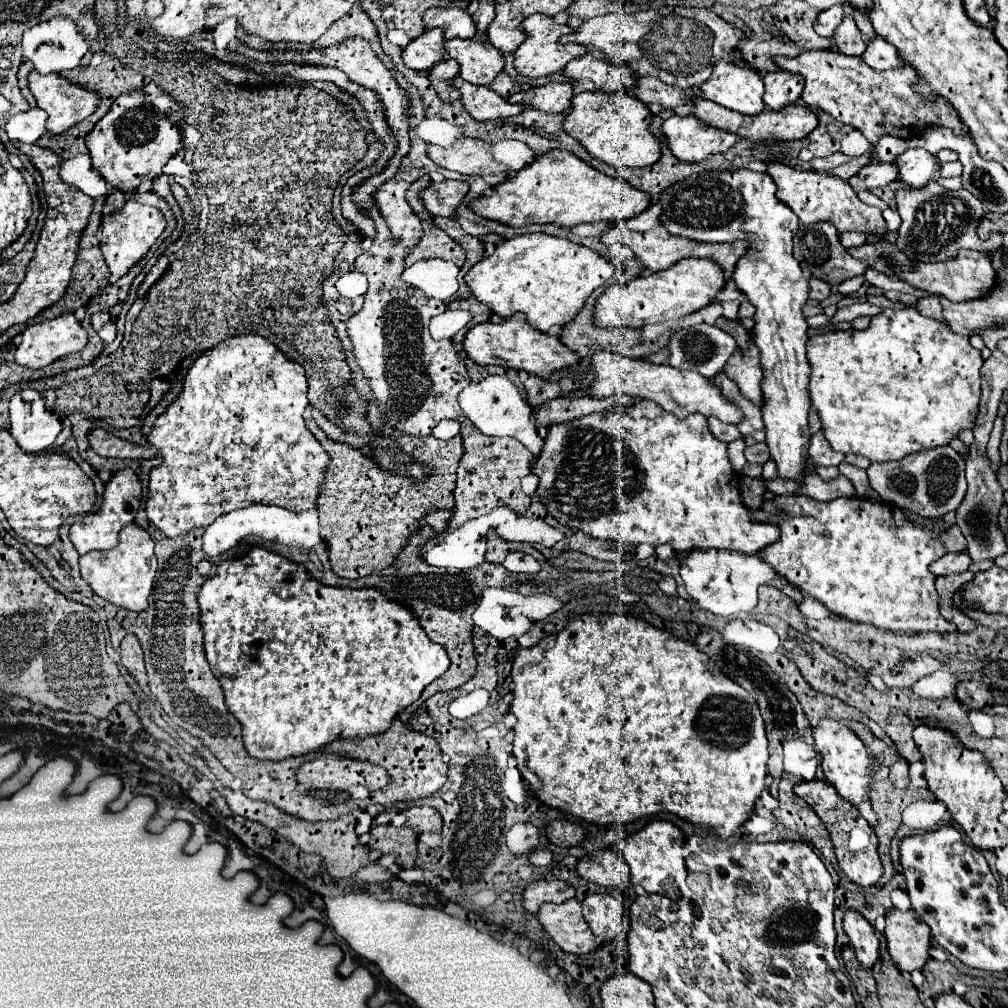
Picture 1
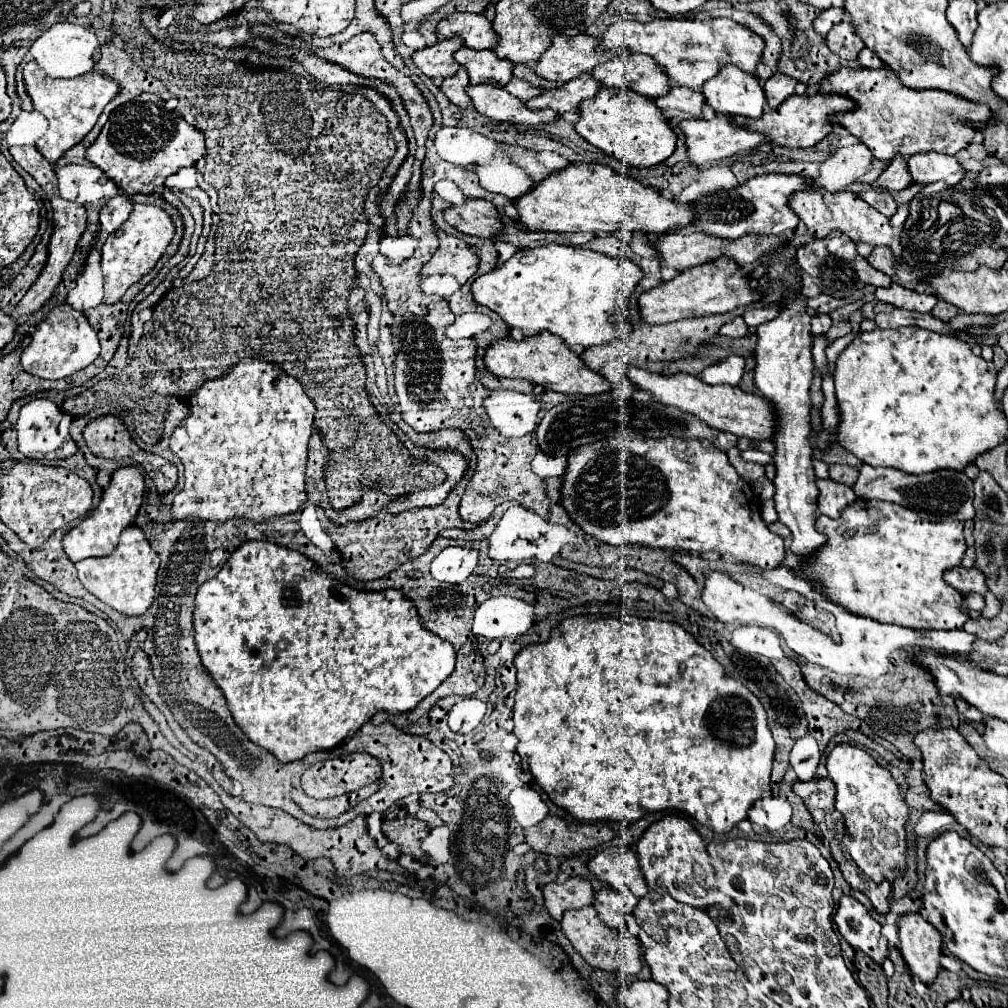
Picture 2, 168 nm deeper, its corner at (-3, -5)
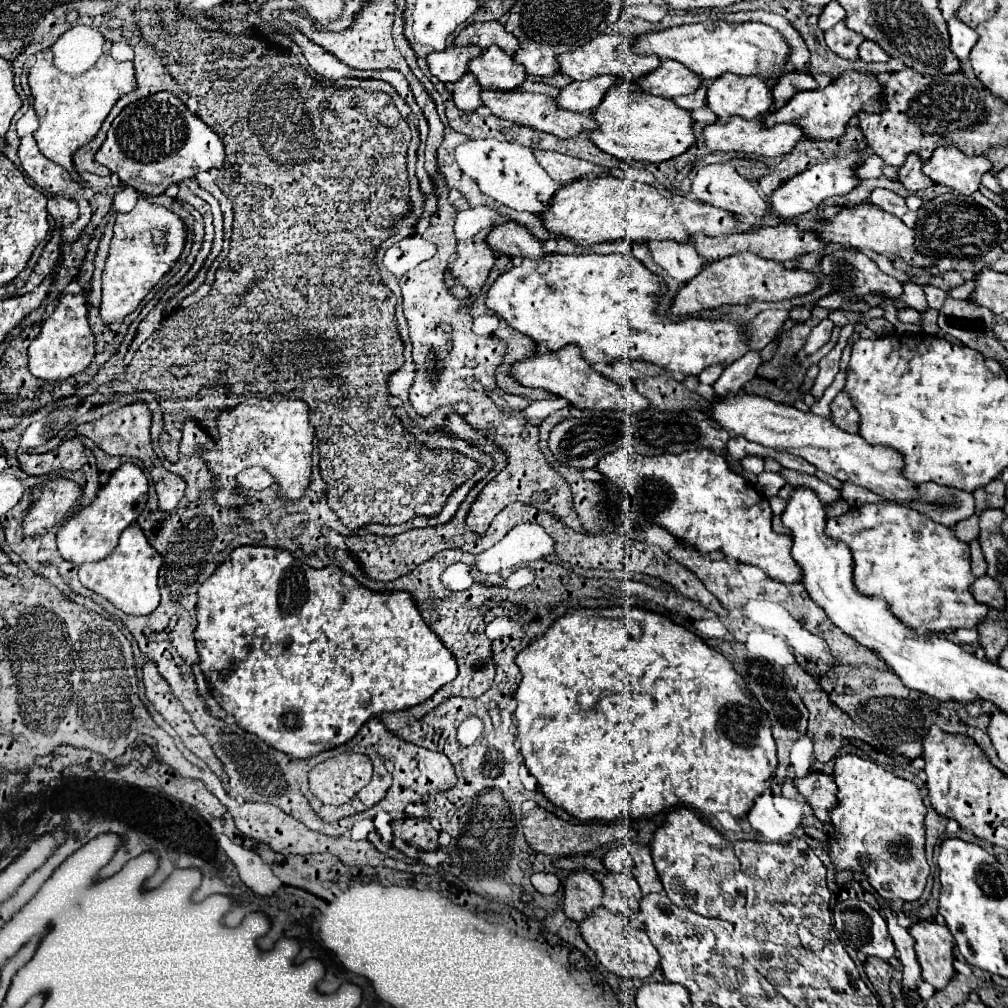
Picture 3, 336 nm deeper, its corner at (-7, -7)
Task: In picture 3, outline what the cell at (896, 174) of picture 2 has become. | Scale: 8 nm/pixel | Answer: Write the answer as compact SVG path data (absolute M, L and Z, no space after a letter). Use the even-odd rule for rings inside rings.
M908 154L908 160L898 168L898 182L912 192L924 190L932 184L932 180L922 174L922 158L916 154Z

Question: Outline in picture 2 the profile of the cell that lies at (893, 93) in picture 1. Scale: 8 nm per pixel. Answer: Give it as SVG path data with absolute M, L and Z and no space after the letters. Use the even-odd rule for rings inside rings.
M886 66L878 70L840 70L840 74L832 74L832 78L824 78L820 84L820 94L830 92L848 96L858 104L858 108L840 112L836 118L882 162L890 162L898 152L904 158L930 150L954 156L972 142L976 134L972 128L974 124L990 122L994 118L990 108L980 102L972 102L944 90L910 90Z

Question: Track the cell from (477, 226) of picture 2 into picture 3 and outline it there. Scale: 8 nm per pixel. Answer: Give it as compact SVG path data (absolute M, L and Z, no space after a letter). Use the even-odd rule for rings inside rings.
M514 220L494 224L486 236L486 242L492 250L504 252L508 256L522 256L532 260L538 260L544 256L542 242L536 240L522 224Z

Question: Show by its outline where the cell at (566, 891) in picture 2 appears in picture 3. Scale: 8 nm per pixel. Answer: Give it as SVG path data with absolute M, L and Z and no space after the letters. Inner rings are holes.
M574 872L564 882L564 914L580 922L602 906L602 884L590 872Z

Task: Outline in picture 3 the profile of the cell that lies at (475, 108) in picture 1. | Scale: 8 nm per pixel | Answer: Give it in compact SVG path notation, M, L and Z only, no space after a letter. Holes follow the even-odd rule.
M482 90L480 96L482 96L484 106L488 106L494 116L498 116L502 120L508 120L508 122L514 122L514 124L520 124L520 126L528 126L528 128L534 128L534 130L540 130L540 132L554 134L558 138L572 138L578 132L596 128L596 122L592 120L592 116L584 116L584 114L570 112L570 110L560 110L552 98L542 96L542 94Z

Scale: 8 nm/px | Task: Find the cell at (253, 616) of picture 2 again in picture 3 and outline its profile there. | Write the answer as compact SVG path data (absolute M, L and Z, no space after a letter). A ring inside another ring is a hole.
M238 546L236 550L232 550L230 556L224 560L224 564L214 572L214 576L208 578L198 588L196 620L198 620L198 626L196 626L194 638L196 638L196 648L200 654L200 668L208 680L212 696L216 696L218 704L236 718L240 728L256 734L262 742L288 754L290 758L310 758L328 748L346 744L362 728L362 724L370 720L372 716L378 716L382 712L398 712L398 710L406 710L416 704L422 704L436 690L440 690L444 684L452 682L458 676L458 664L454 654L426 626L426 622L422 620L408 592L372 592L360 586L350 574L342 572L334 564L316 570L306 564L300 564L288 550L280 550L280 548Z

